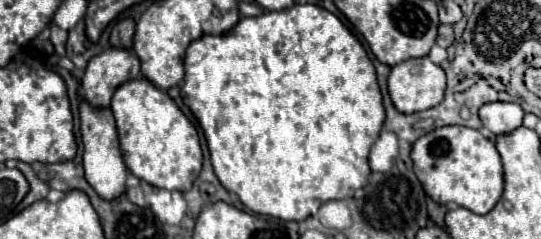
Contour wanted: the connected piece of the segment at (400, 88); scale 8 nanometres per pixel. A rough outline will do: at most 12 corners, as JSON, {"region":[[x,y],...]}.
{"region":[[424,58],[396,64],[388,94],[414,114],[442,102],[444,70]]}

